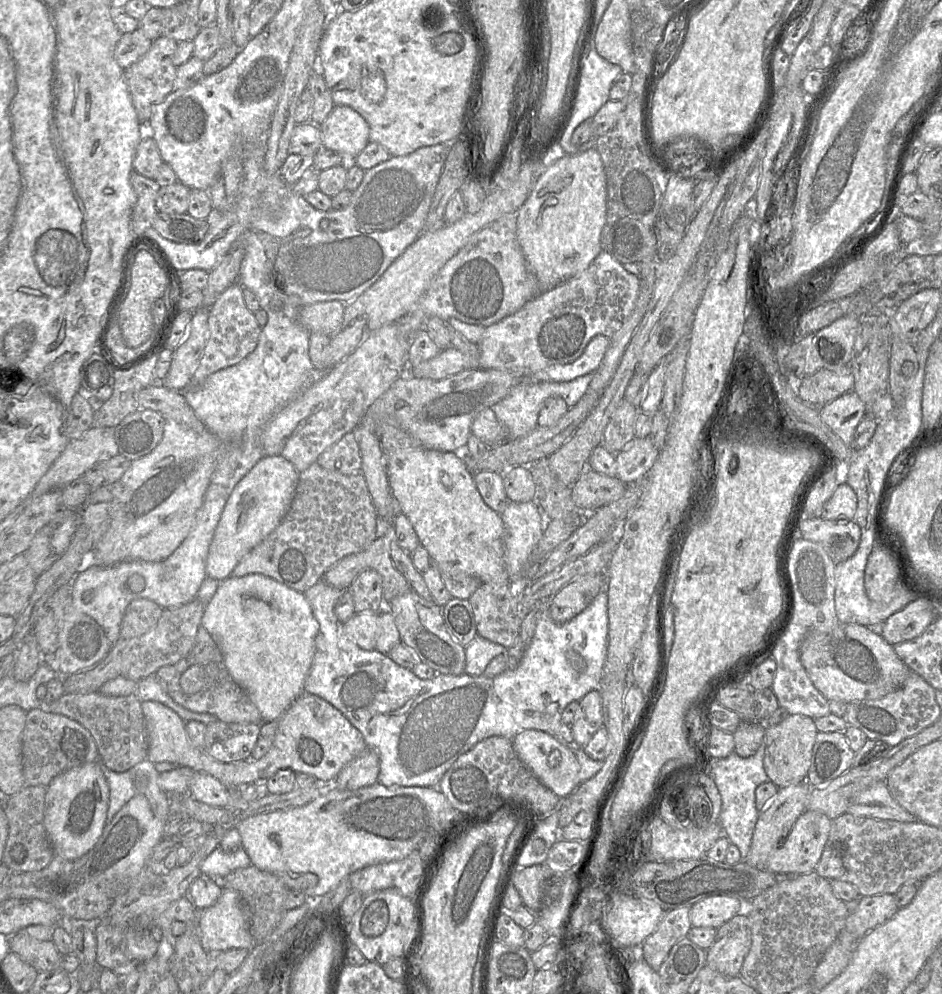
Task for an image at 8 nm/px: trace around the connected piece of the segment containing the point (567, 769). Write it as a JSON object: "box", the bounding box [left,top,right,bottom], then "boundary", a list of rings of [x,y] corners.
{"box":[512,729,580,797],"boundary":[[[527,729],[512,738],[512,747],[518,759],[530,772],[558,797],[569,796],[578,784],[580,765],[573,751],[559,743],[552,735]]]}

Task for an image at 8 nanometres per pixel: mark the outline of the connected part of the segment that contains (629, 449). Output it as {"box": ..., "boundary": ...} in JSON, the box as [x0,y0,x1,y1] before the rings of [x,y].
{"box":[615,436,659,484],"boundary":[[[649,436],[634,438],[624,450],[615,454],[617,464],[615,477],[624,484],[640,481],[652,468],[659,453]]]}

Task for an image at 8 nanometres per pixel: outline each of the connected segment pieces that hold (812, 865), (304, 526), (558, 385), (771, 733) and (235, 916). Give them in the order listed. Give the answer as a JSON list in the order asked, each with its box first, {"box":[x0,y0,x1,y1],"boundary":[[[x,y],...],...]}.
[{"box":[766,810,832,874],"boundary":[[[805,810],[797,819],[787,837],[769,855],[766,869],[774,874],[806,874],[815,871],[831,829],[832,820],[825,814]]]},{"box":[232,462,377,593],"boundary":[[[317,462],[299,473],[296,493],[290,510],[281,524],[234,568],[232,576],[262,574],[287,587],[304,593],[316,585],[325,572],[343,558],[367,549],[377,538],[377,512],[364,475],[344,475],[322,468]]]},{"box":[491,373,594,439],"boundary":[[[594,373],[575,378],[569,382],[536,382],[521,380],[517,382],[510,392],[491,409],[494,411],[499,422],[505,427],[509,439],[515,439],[531,433],[538,426],[540,410],[549,397],[561,397],[569,408],[574,407],[588,390]]]},{"box":[764,714,817,788],"boundary":[[[799,714],[789,715],[781,723],[766,728],[764,769],[778,788],[807,781],[817,733],[814,719]]]},{"box":[197,889,254,952],"boundary":[[[223,889],[215,904],[199,910],[197,924],[200,941],[207,952],[254,946],[247,910],[240,894],[233,889]]]}]

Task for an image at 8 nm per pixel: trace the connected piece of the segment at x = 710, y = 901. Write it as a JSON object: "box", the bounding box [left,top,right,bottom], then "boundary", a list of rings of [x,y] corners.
{"box":[690,896,746,929],"boundary":[[[711,896],[702,899],[690,908],[690,922],[693,927],[718,929],[745,910],[746,905],[736,898]]]}

